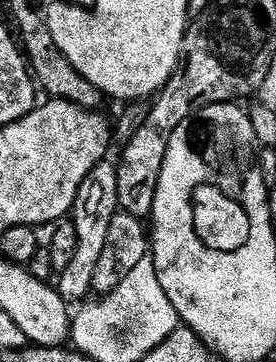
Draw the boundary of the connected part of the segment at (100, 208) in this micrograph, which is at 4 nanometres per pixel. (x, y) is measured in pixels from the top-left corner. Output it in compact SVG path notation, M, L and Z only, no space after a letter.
M107 158L100 161L80 182L80 190L76 194L76 202L72 209L72 219L76 226L76 255L72 262L68 262L68 270L57 273L56 287L58 293L68 302L82 302L94 292L94 275L96 265L100 263L100 253L104 250L104 241L108 238L108 226L112 218L119 212L118 206L118 166L113 159Z

